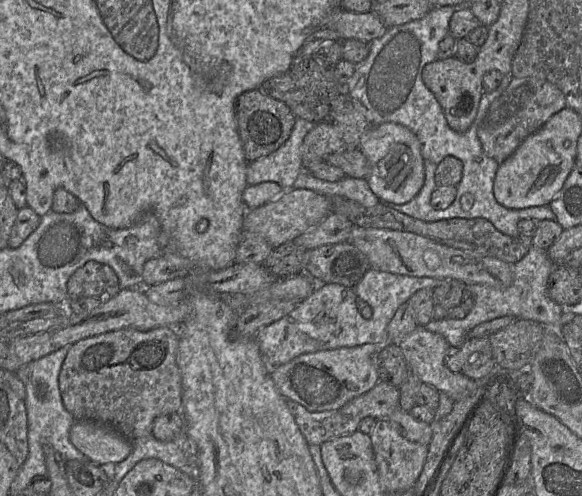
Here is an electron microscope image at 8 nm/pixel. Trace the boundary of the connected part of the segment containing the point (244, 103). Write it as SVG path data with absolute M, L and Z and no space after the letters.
M258 88L238 96L235 101L235 116L248 163L277 150L289 138L296 121L285 103L264 94Z

